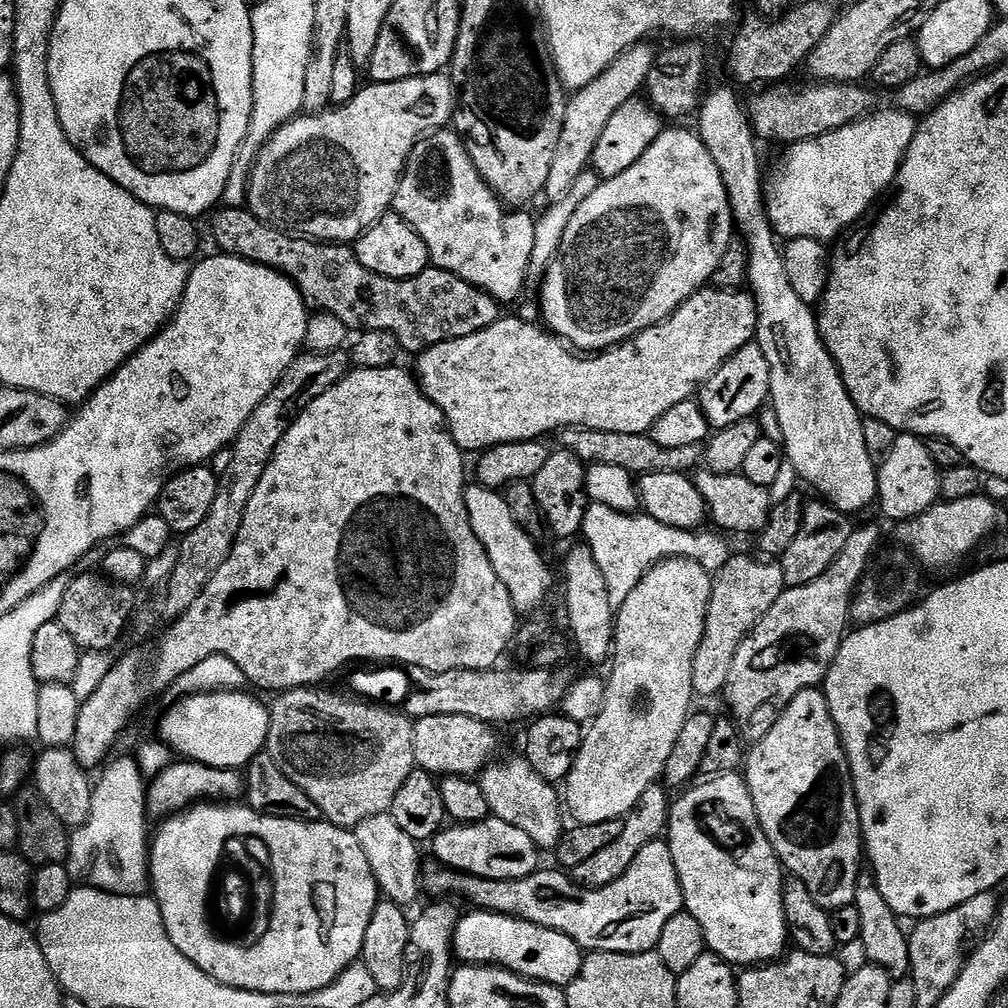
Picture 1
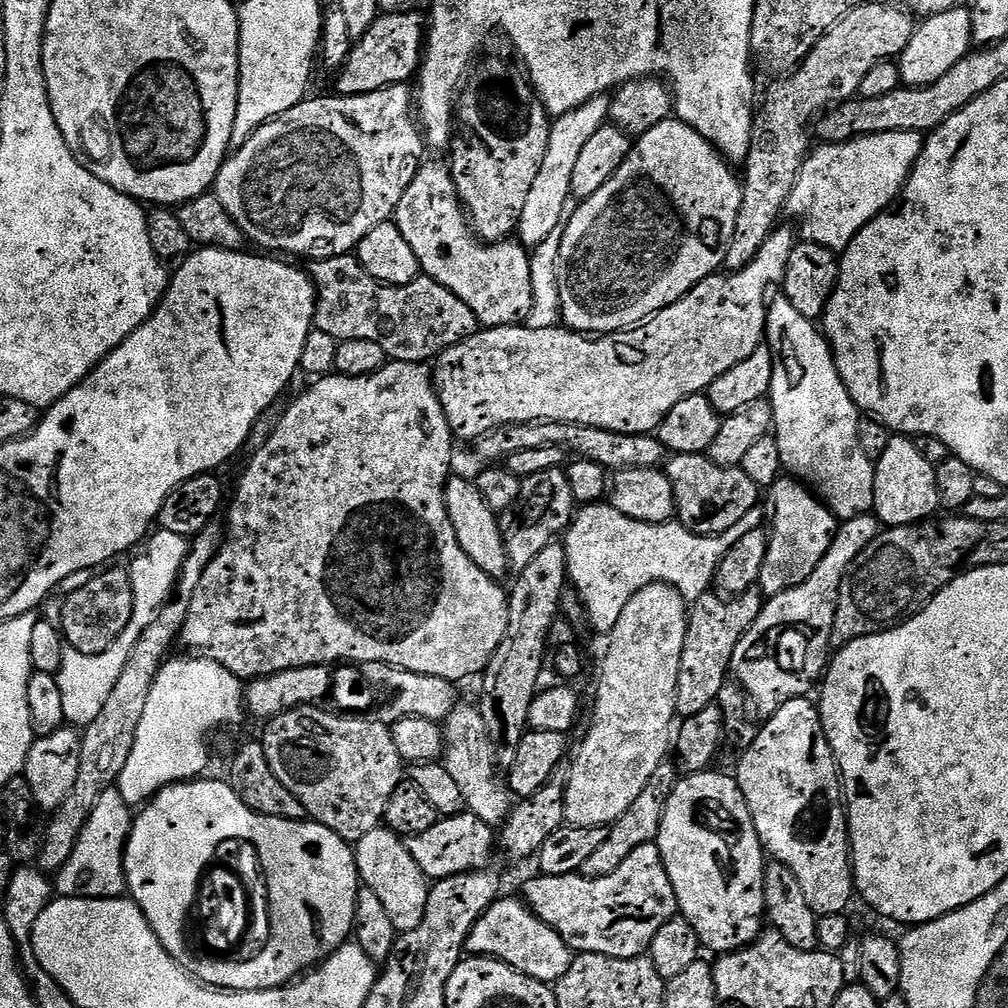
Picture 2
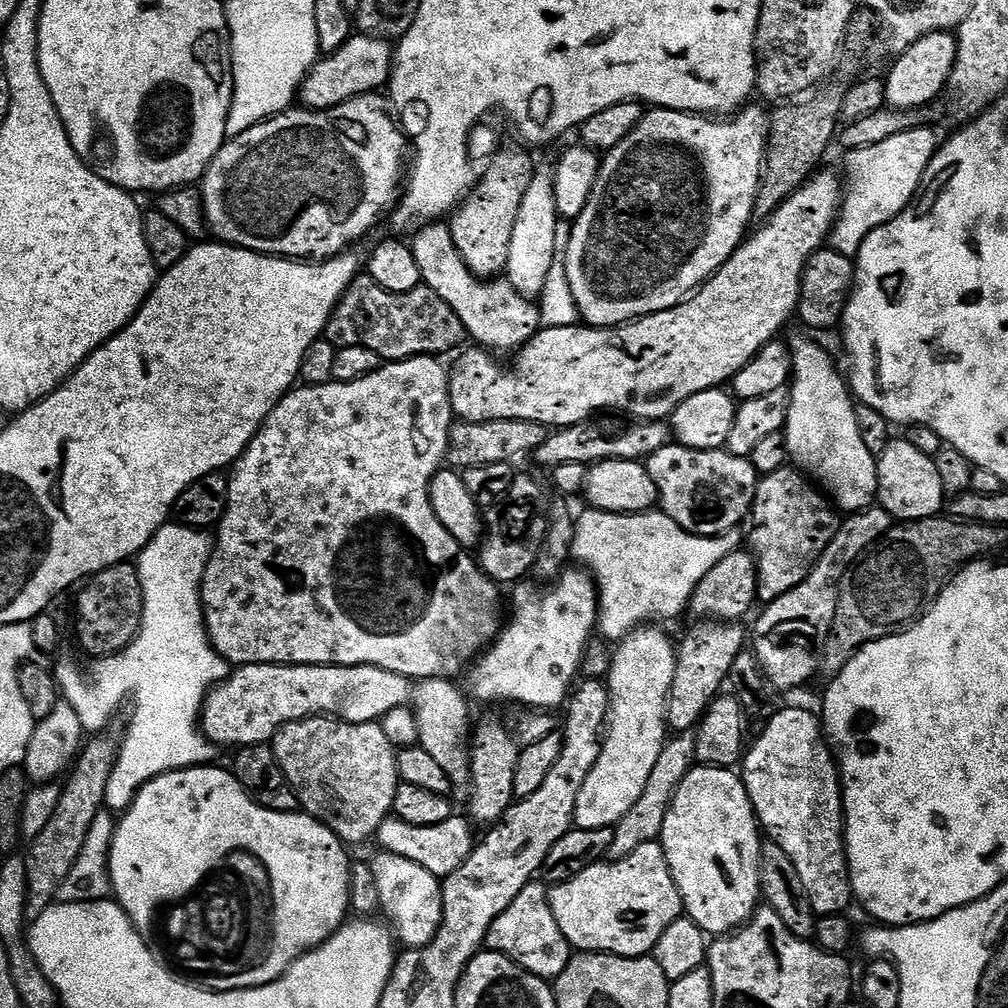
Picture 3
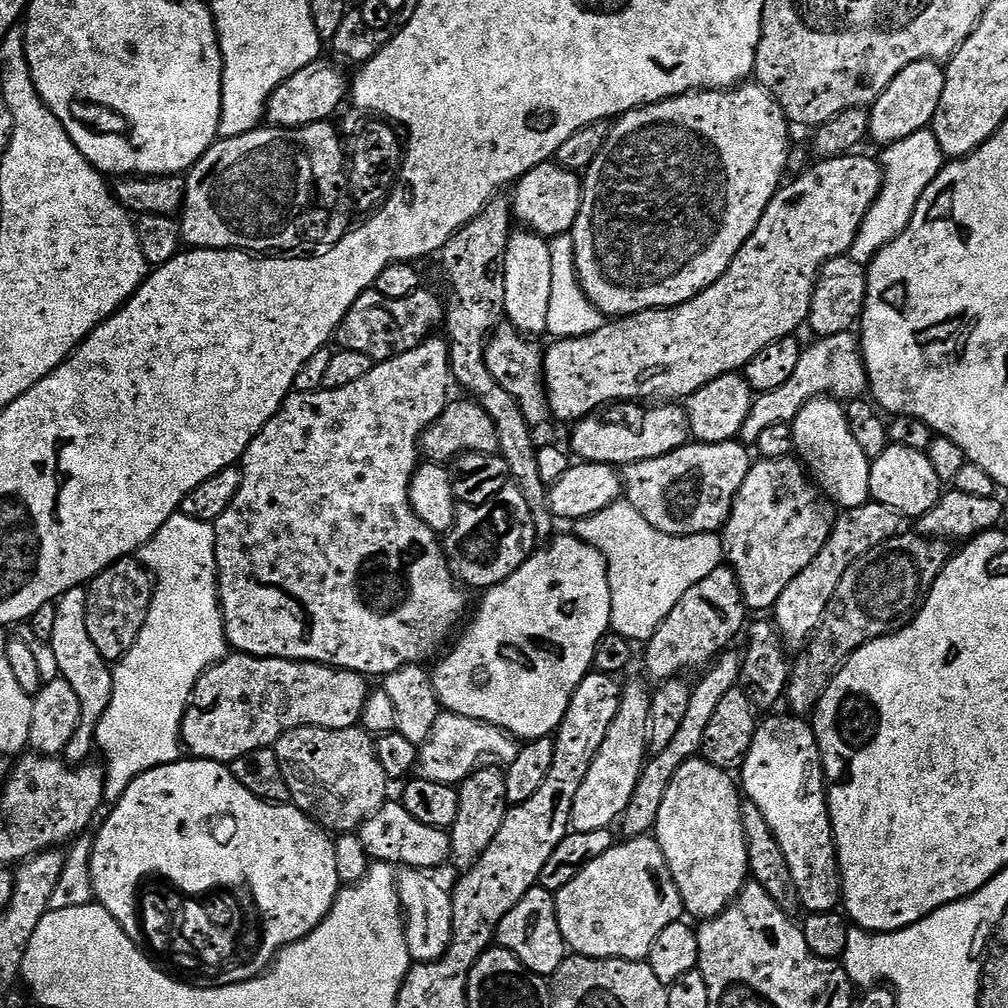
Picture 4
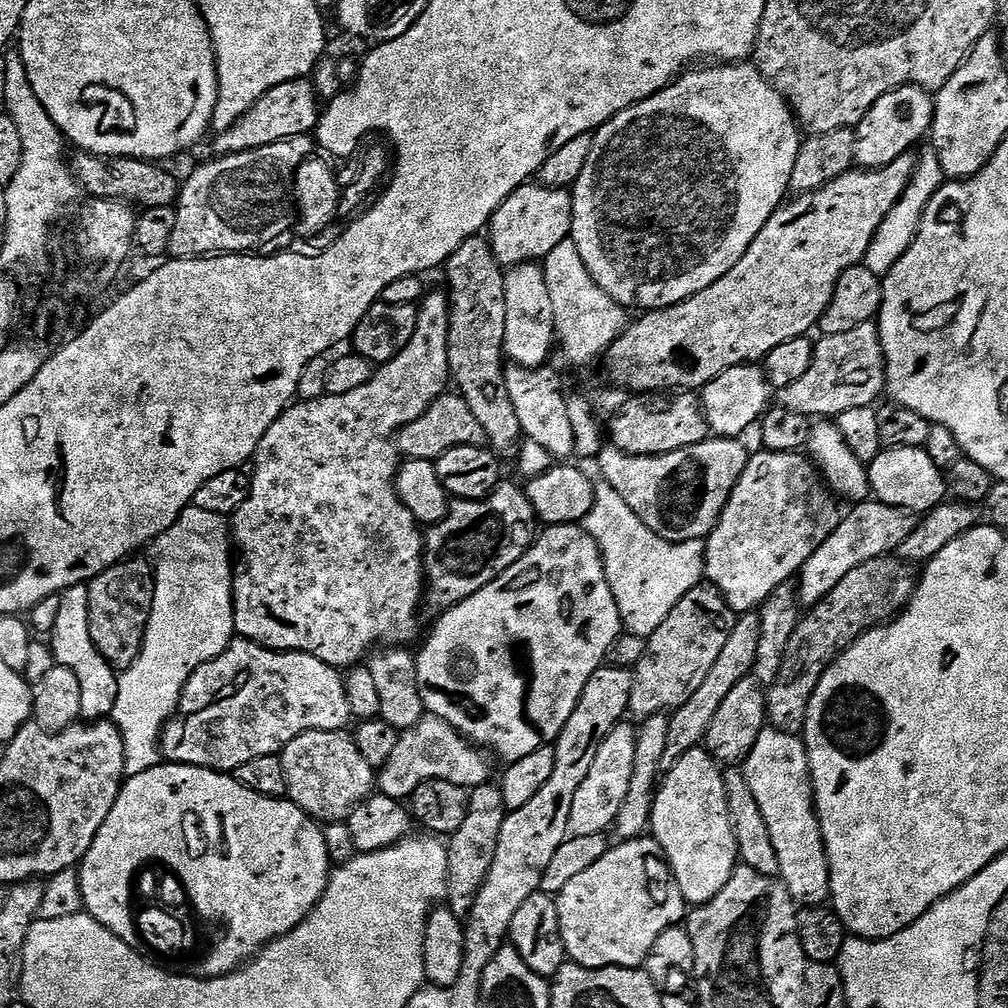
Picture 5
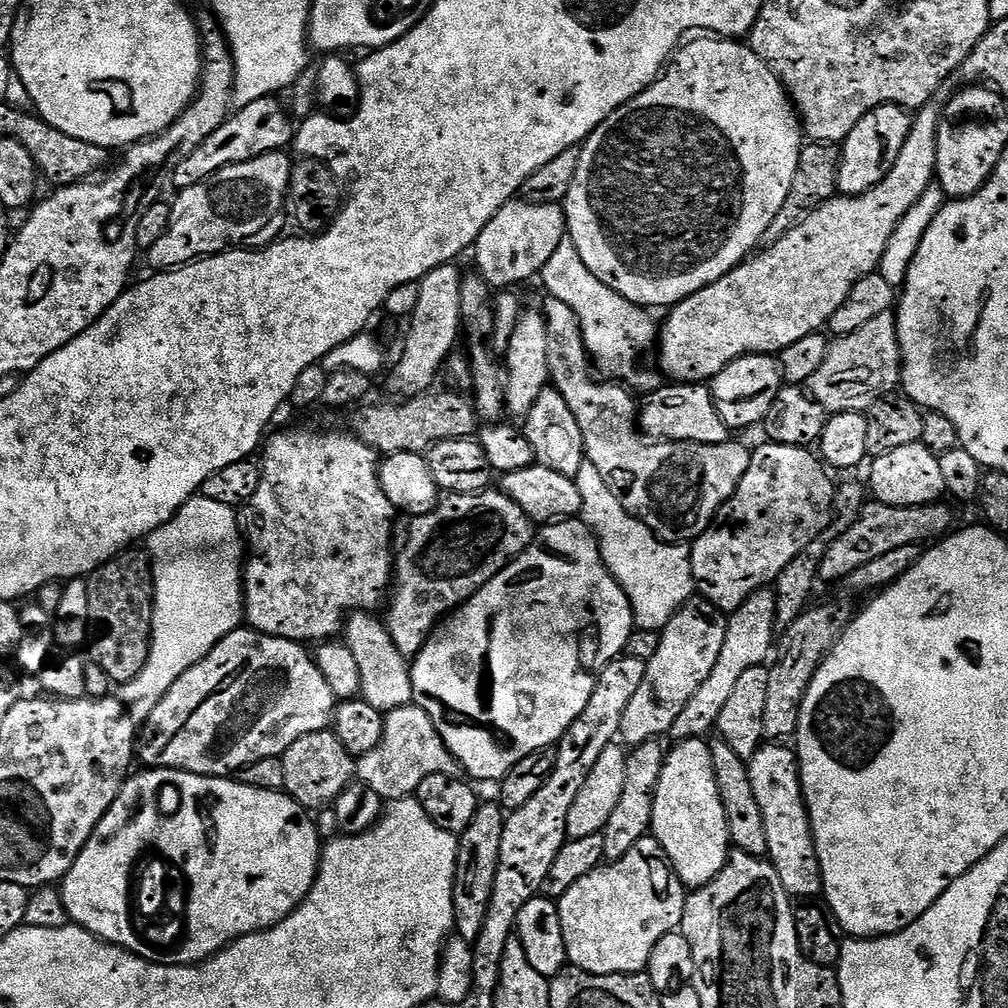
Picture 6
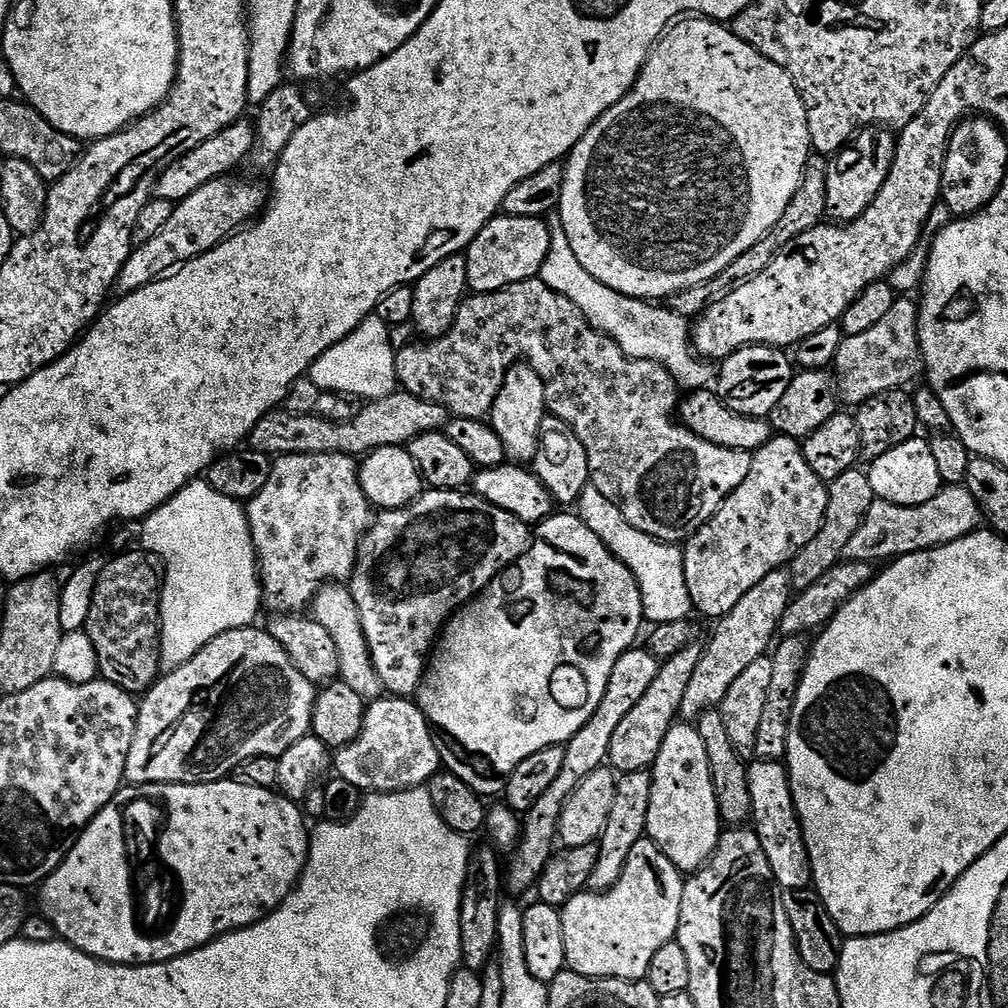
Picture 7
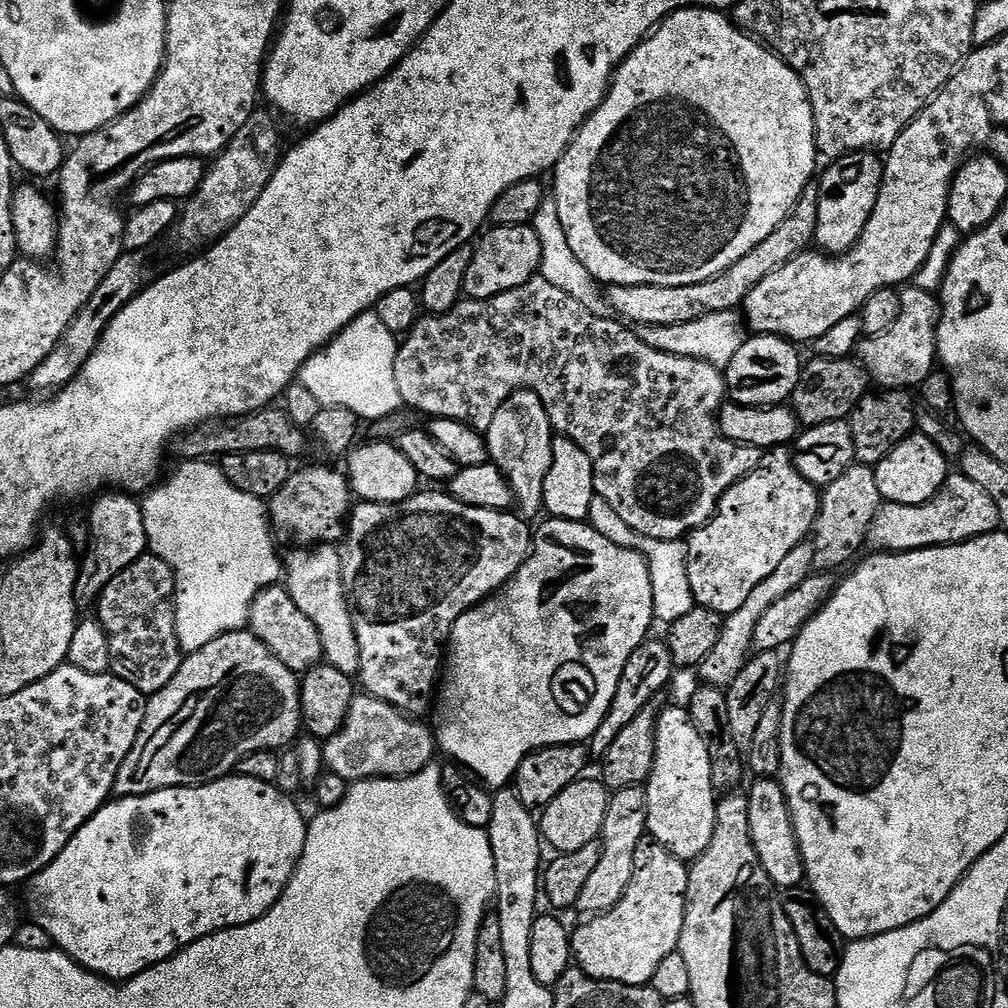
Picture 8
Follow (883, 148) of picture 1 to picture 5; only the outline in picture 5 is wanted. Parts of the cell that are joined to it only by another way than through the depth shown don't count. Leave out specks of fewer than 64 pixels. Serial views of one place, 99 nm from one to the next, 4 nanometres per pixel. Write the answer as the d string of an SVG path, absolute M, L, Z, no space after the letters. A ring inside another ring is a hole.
M930 146L925 147L925 152L919 153L912 181L906 186L902 198L898 198L894 210L890 210L890 214L886 214L882 226L878 226L878 230L866 250L862 262L870 270L870 274L883 278L894 266L894 262L898 262L898 258L902 258L902 254L906 254L906 250L910 250L910 242L914 242L916 231L922 222L922 214L926 210L930 198L934 198L934 194L944 183L946 183L946 177L938 162L936 152Z

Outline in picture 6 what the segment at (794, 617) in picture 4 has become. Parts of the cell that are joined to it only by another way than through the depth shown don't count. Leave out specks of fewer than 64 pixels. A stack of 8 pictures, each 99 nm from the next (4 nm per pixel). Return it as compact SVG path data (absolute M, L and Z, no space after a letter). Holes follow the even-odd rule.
M944 502L925 504L923 508L891 508L888 504L869 503L850 530L826 550L820 563L819 579L843 581L854 570L866 566L866 562L882 558L882 554L890 554L890 550L898 550L898 546L920 544L924 540L932 542L943 537L953 527L951 524L952 512Z

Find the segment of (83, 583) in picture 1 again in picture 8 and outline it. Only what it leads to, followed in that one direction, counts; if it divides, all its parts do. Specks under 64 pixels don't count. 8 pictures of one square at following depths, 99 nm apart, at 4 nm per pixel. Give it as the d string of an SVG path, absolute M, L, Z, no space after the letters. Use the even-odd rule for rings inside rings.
M145 554L118 572L114 578L110 578L94 604L95 619L102 626L102 630L106 634L106 642L110 644L111 675L122 678L122 682L130 682L130 686L134 686L134 690L143 692L148 698L167 686L180 669L182 636L176 631L175 595L176 574L168 565L168 561L155 554Z

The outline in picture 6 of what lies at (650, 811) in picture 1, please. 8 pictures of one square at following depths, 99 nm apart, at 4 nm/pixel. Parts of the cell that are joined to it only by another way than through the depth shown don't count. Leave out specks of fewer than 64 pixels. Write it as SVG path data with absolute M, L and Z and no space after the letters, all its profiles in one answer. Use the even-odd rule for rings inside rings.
M771 587L760 588L754 594L750 594L746 602L738 606L736 612L728 616L726 642L722 642L718 662L714 662L714 670L710 670L710 678L706 678L706 682L702 682L702 686L698 686L697 692L690 697L690 702L686 702L682 714L674 718L674 726L670 733L671 739L674 738L673 741L704 738L709 735L708 731L711 733L715 729L718 714L722 714L726 702L734 695L734 685L738 683L738 678L745 670L764 664L767 656L773 655L774 639L777 634L775 591Z

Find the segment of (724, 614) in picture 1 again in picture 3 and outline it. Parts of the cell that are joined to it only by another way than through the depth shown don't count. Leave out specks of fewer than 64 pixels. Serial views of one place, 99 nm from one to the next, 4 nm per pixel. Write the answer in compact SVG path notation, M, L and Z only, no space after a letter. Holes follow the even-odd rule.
M698 622L690 629L688 637L679 641L676 653L676 669L674 682L668 695L668 727L679 734L695 729L704 716L704 711L712 701L721 695L725 687L730 666L734 666L734 658L746 648L746 632L736 622Z

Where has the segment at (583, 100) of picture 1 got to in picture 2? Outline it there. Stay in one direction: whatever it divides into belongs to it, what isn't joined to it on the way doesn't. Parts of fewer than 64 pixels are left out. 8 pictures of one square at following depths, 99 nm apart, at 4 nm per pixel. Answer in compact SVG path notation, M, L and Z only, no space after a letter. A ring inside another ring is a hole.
M607 95L595 96L590 98L590 102L551 121L550 146L546 146L546 158L542 160L542 167L538 170L538 178L534 178L534 187L526 198L526 206L520 219L518 240L525 248L531 250L539 246L554 231L554 226L558 226L562 210L570 204L572 179L578 157L586 147L586 142L590 142L590 138L594 138L594 134L598 134L598 130L609 123L608 111L611 105L611 99Z

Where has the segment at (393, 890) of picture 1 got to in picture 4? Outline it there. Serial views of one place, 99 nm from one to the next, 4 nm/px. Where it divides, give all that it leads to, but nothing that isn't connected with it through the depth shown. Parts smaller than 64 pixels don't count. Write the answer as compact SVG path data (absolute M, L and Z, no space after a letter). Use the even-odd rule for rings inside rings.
M404 870L399 873L396 889L404 910L404 933L410 958L418 964L432 964L446 954L454 930L454 910L449 889L431 880L424 870Z

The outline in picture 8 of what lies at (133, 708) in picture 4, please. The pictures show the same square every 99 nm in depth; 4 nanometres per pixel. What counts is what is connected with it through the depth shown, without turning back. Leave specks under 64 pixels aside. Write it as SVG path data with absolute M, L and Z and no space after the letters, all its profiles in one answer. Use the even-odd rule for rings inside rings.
M189 460L178 464L178 468L163 482L157 483L142 500L146 534L148 535L148 547L155 555L168 561L176 574L176 595L174 607L176 609L176 631L181 634L187 632L200 632L198 638L200 644L209 644L227 632L239 632L248 623L248 610L256 595L262 590L279 585L282 580L282 556L276 553L276 544L272 541L274 529L270 523L270 517L265 501L258 496L251 496L242 490L238 490L226 478L224 471L215 463L208 460Z

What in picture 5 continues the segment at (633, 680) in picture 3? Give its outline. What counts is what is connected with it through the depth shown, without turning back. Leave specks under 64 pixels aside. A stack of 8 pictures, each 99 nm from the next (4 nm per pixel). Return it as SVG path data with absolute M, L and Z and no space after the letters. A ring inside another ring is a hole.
M621 722L606 734L602 746L598 746L598 754L590 766L590 774L578 786L578 794L574 794L574 806L570 806L570 822L568 831L571 835L607 833L615 825L618 810L622 810L622 802L626 798L626 790L630 790L630 774L634 774L634 746L637 729L631 728L628 722Z

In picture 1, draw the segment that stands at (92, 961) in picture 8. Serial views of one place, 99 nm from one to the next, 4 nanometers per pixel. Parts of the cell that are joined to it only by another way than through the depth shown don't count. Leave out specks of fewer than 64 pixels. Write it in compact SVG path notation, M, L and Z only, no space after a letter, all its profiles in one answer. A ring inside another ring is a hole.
M201 802L177 815L167 817L160 829L155 829L150 840L150 892L156 905L160 908L162 922L166 926L166 934L172 936L175 944L210 978L219 984L242 990L254 990L266 994L286 994L287 996L311 996L313 992L320 992L330 986L352 964L361 959L363 938L366 928L370 924L371 916L378 903L378 889L376 879L370 870L370 862L366 862L366 854L362 854L362 846L358 846L355 831L339 828L327 822L309 822L306 820L283 820L277 816L263 816L247 806L221 806L216 802ZM235 836L253 836L261 840L268 847L268 856L272 859L272 884L276 887L276 894L267 892L254 877L248 876L256 868L252 860L240 860L237 864L224 864L224 843Z

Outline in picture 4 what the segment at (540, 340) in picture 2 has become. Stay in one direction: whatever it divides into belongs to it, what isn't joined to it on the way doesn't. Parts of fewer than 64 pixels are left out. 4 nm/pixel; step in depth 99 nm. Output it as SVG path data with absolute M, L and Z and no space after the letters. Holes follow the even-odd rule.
M849 154L847 156L835 156L829 160L820 160L816 162L812 169L809 167L807 170L801 171L797 175L801 175L797 180L790 181L791 179L789 179L787 183L776 191L776 196L766 206L766 210L762 214L754 234L750 234L750 238L742 246L742 250L738 250L738 254L732 259L730 266L722 274L722 278L718 278L718 282L714 282L706 290L699 292L694 298L690 298L673 308L651 308L633 316L622 316L613 319L611 322L605 322L598 330L594 330L594 334L586 334L582 338L570 338L569 340L552 342L552 345L546 348L546 351L543 353L544 386L548 393L548 407L551 415L555 419L557 416L560 420L575 422L584 419L585 416L593 415L597 410L600 410L596 408L610 403L611 400L680 402L687 397L693 396L698 390L702 390L702 386L714 382L714 378L739 373L744 365L750 362L750 358L754 358L754 354L758 354L758 350L770 346L770 342L799 333L799 328L803 329L805 327L808 311L812 309L812 291L816 285L817 278L820 276L820 267L830 258L851 253L854 238L860 233L862 218L866 218L870 206L876 201L876 196L880 192L880 183L884 180L884 173L879 163L873 157L871 160L868 156L860 155Z

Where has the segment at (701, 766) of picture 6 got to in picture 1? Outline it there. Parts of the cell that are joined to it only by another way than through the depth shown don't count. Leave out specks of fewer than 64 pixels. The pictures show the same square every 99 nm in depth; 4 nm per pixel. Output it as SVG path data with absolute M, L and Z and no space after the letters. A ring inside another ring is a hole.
M731 772L700 783L689 787L683 793L685 796L671 805L666 829L666 839L682 886L684 908L698 918L705 945L728 964L759 966L773 963L785 955L790 944L788 923L784 917L785 869L756 817L754 798L743 775Z

